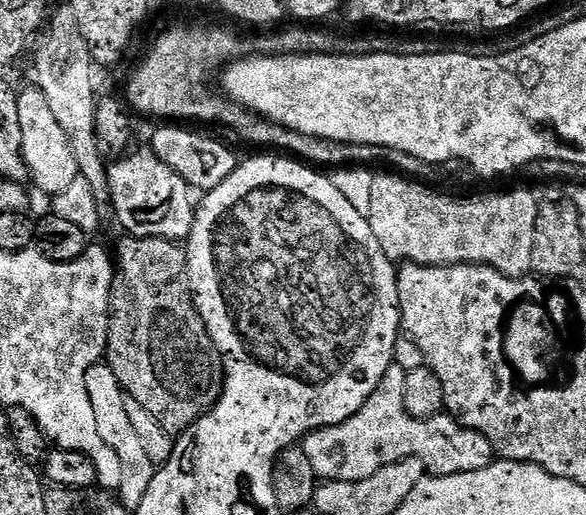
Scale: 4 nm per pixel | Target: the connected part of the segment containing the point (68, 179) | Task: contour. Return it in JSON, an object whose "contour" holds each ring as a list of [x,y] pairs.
{"contour":[[[30,84],[27,90],[18,90],[18,107],[20,108],[20,136],[22,137],[22,155],[26,161],[26,173],[29,181],[35,182],[48,196],[64,192],[79,176],[76,156],[64,128],[56,121],[44,92],[37,85]]]}

